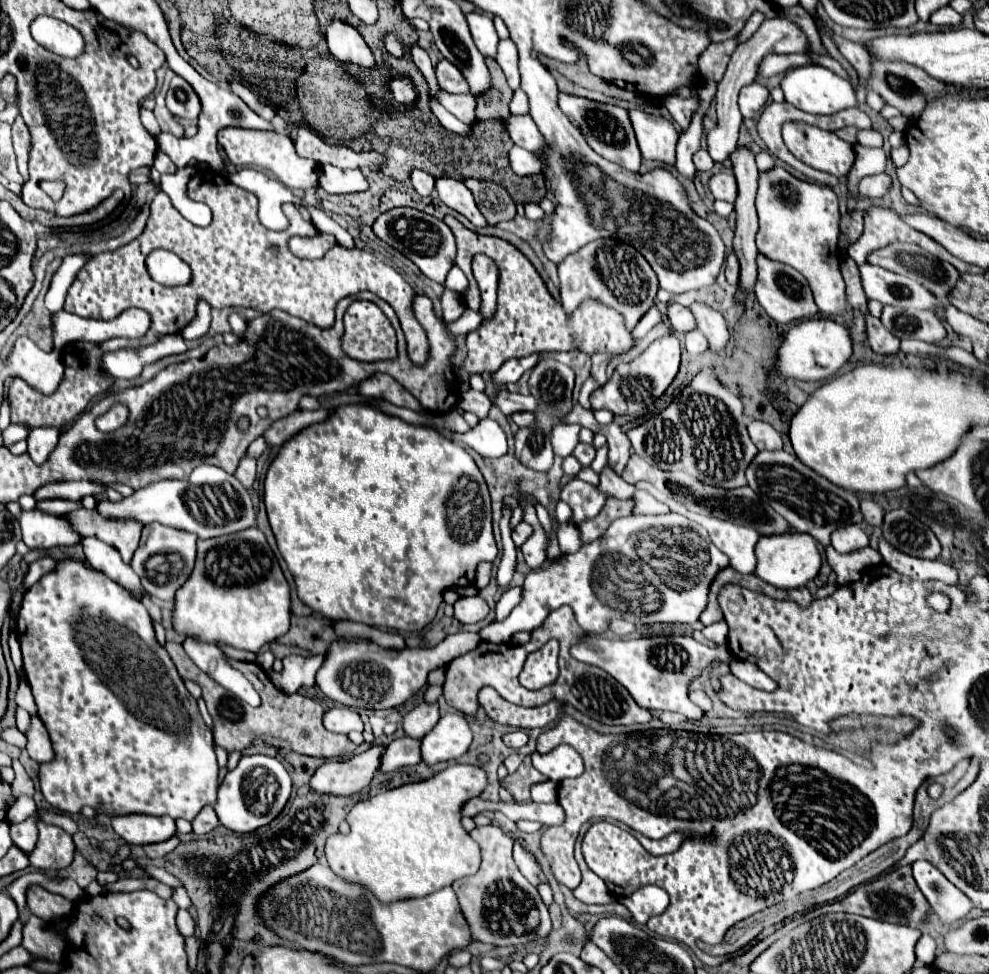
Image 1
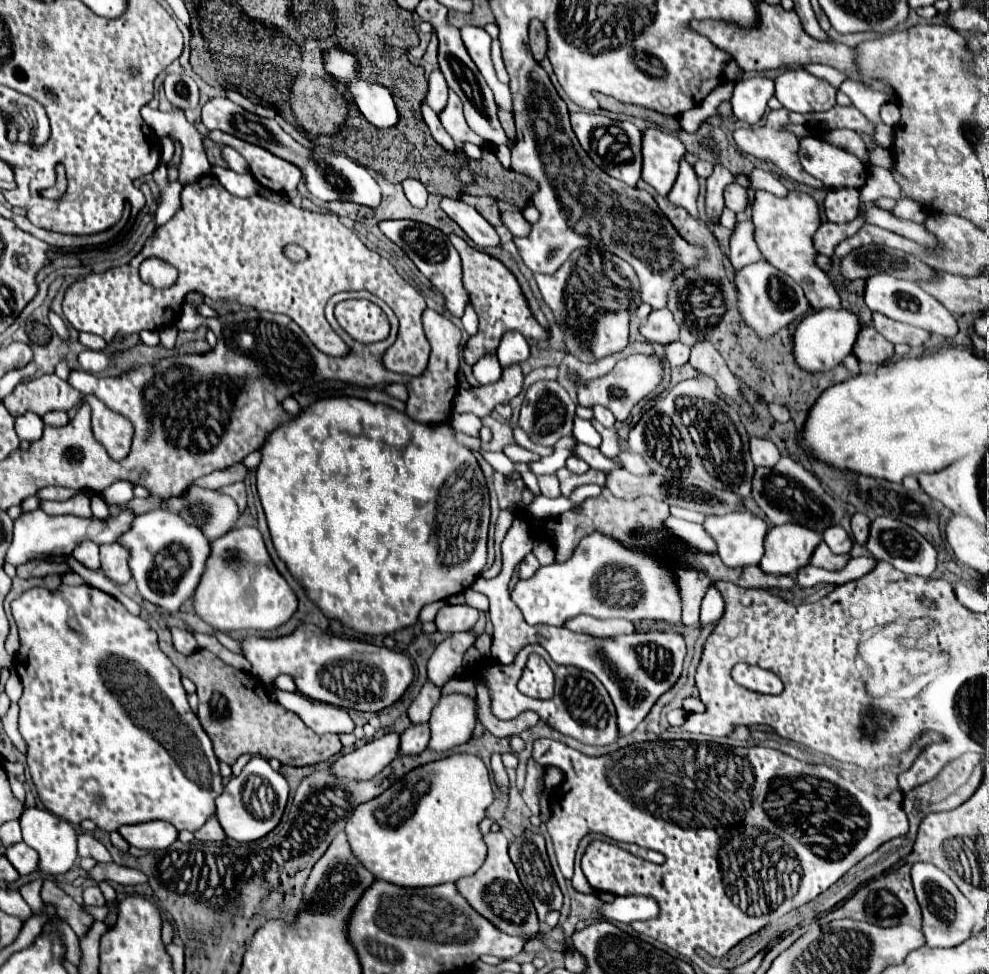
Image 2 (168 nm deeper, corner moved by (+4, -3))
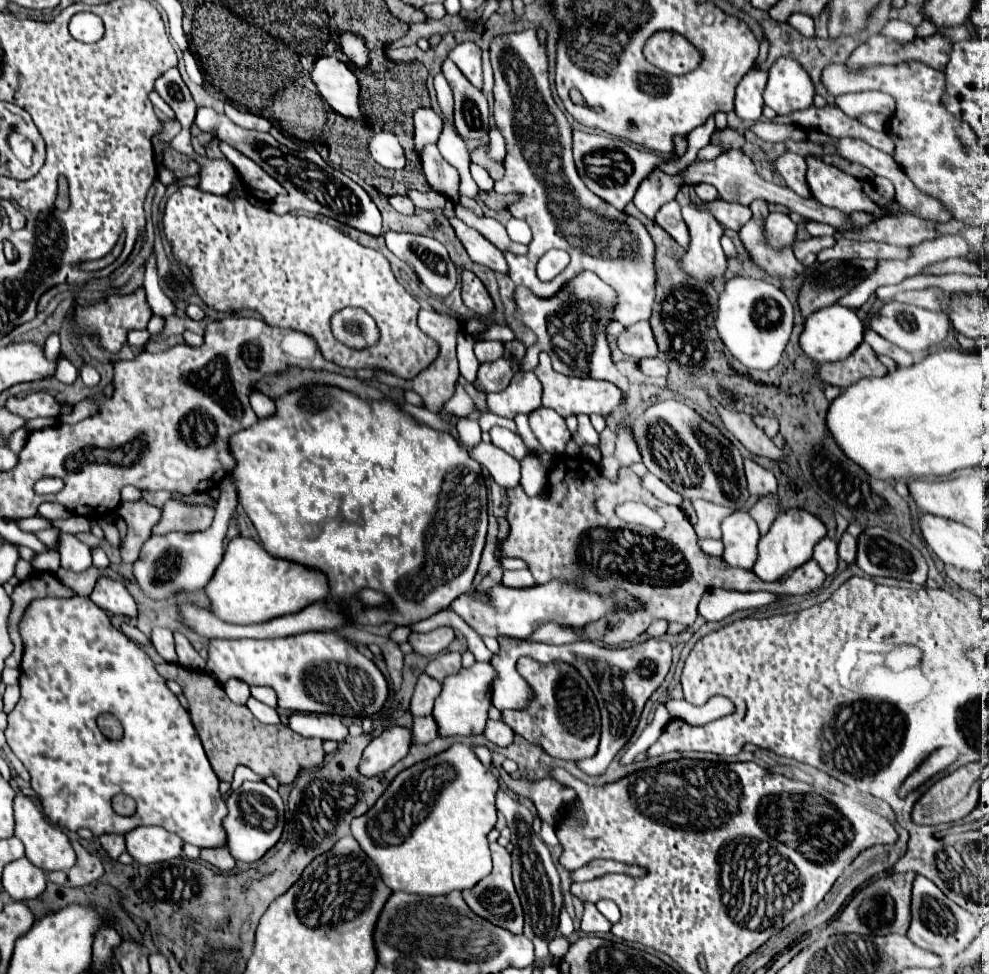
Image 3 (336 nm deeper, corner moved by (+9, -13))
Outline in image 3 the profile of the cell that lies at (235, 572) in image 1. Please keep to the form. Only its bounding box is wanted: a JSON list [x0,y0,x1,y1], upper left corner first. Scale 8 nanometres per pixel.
[204,537,328,625]

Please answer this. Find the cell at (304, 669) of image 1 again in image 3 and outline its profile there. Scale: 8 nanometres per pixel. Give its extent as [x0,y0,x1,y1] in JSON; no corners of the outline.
[250,687,278,707]

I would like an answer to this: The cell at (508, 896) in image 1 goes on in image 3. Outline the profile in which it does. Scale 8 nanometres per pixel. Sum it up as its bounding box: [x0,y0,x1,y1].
[462,843,524,935]

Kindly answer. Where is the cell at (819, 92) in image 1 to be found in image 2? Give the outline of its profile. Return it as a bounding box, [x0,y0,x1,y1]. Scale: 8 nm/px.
[775,69,835,111]

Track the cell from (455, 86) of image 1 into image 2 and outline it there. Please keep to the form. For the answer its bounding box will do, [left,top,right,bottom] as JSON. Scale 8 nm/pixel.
[425,71,447,113]

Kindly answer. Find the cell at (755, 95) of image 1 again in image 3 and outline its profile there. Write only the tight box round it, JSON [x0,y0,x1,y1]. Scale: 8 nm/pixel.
[734,69,766,123]

